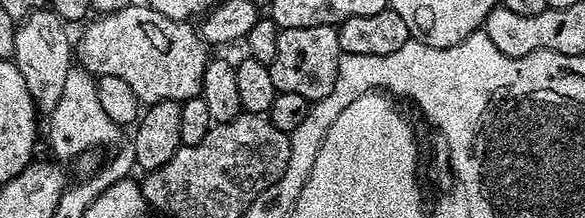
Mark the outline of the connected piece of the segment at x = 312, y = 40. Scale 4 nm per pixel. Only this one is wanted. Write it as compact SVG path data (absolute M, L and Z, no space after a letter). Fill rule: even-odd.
M336 26L282 27L275 61L268 64L271 81L275 81L278 91L299 93L299 97L307 97L310 101L322 99L335 89L341 56Z

